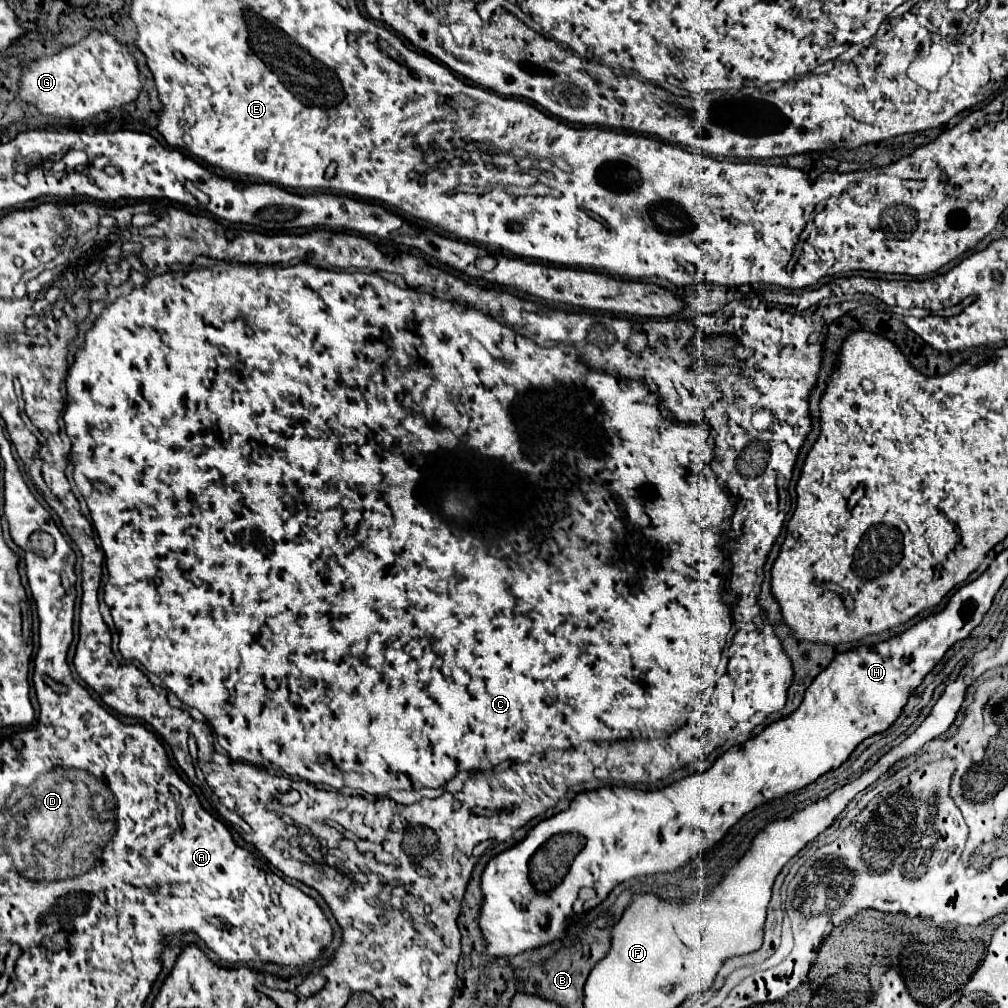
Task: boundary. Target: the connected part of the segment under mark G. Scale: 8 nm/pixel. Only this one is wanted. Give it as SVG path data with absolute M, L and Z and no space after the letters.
M91 29L79 43L27 63L19 77L17 95L41 115L81 123L111 109L125 109L139 97L143 85L137 59L129 53L127 45L111 33L103 35L101 31Z

